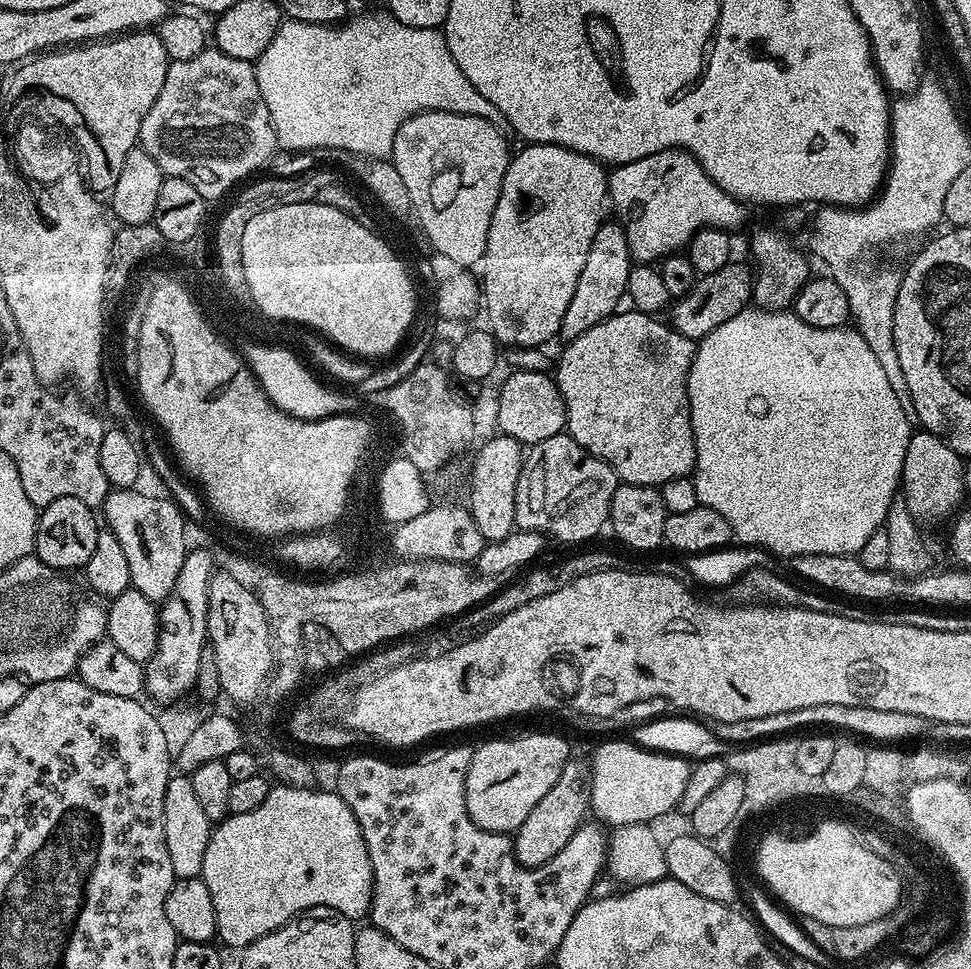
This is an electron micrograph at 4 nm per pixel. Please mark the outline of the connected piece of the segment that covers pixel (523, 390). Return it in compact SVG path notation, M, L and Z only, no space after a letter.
M508 372L500 393L496 396L496 424L503 435L514 438L521 446L542 442L542 438L554 438L566 428L564 399L555 379L548 372Z

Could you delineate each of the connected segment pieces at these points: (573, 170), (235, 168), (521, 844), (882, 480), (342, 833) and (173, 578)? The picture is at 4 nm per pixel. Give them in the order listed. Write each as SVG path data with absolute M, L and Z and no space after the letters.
M528 144L517 156L515 153L509 159L506 178L502 178L502 190L498 194L498 206L494 206L494 218L490 218L490 234L486 238L482 261L482 308L488 311L487 327L501 345L509 348L539 348L546 345L547 340L555 341L559 337L562 314L566 314L566 306L570 306L570 298L574 298L574 286L578 286L578 274L582 274L586 254L590 254L590 242L594 242L594 234L598 234L601 224L606 220L604 208L606 212L608 178L609 173L600 161L557 144Z
M215 46L205 47L194 58L171 61L166 70L166 82L162 82L162 94L154 98L154 106L150 106L146 118L142 118L138 144L158 162L165 176L186 178L186 182L209 202L215 202L239 180L247 181L256 174L251 172L258 171L278 148L270 110L266 110L262 90L258 90L253 61L230 58Z
M570 758L558 782L550 786L550 794L546 794L546 798L542 798L542 802L538 802L538 806L534 806L530 814L526 814L526 822L522 822L522 826L516 829L512 851L516 853L517 864L524 868L537 868L550 862L550 858L554 858L554 854L558 854L562 846L570 842L570 838L579 830L580 825L585 823L589 812L585 761L583 764L576 758Z
M759 306L743 308L730 322L722 322L710 335L696 344L696 356L688 371L688 405L696 447L696 466L691 475L696 493L703 507L722 514L730 522L732 535L741 545L751 546L776 556L805 556L806 554L859 554L870 534L885 527L891 499L902 484L906 446L914 425L906 422L906 414L891 388L878 357L866 346L866 338L855 327L818 330L806 326L792 310L769 310Z
M277 783L270 790L270 794L266 794L266 802L262 802L262 806L258 806L255 810L249 810L246 814L229 814L213 827L212 837L206 846L206 859L202 862L199 877L206 882L206 890L210 890L210 902L214 902L216 934L221 945L229 944L232 948L243 950L258 938L281 928L293 916L299 916L300 913L318 906L338 910L353 922L359 921L359 916L367 917L371 913L372 867L370 866L370 854L366 850L366 842L362 838L362 830L358 826L358 818L354 818L350 806L346 806L346 802L342 802L342 798L335 790L316 791L315 787L295 788L289 784Z
M117 488L109 491L103 502L102 520L107 531L118 538L122 554L126 554L131 587L146 594L146 598L153 602L162 602L172 595L174 582L178 582L178 572L190 551L190 543L184 537L186 517L175 501L159 495L140 494L135 488Z

